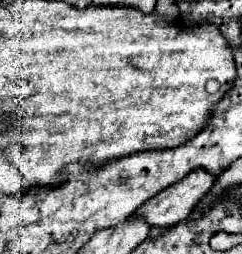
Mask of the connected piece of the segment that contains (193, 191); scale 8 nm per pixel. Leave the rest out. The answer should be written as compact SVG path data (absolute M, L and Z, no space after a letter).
M193 170L167 190L161 190L155 198L147 200L135 214L145 218L151 226L173 226L189 216L195 204L209 192L215 180L205 170Z

